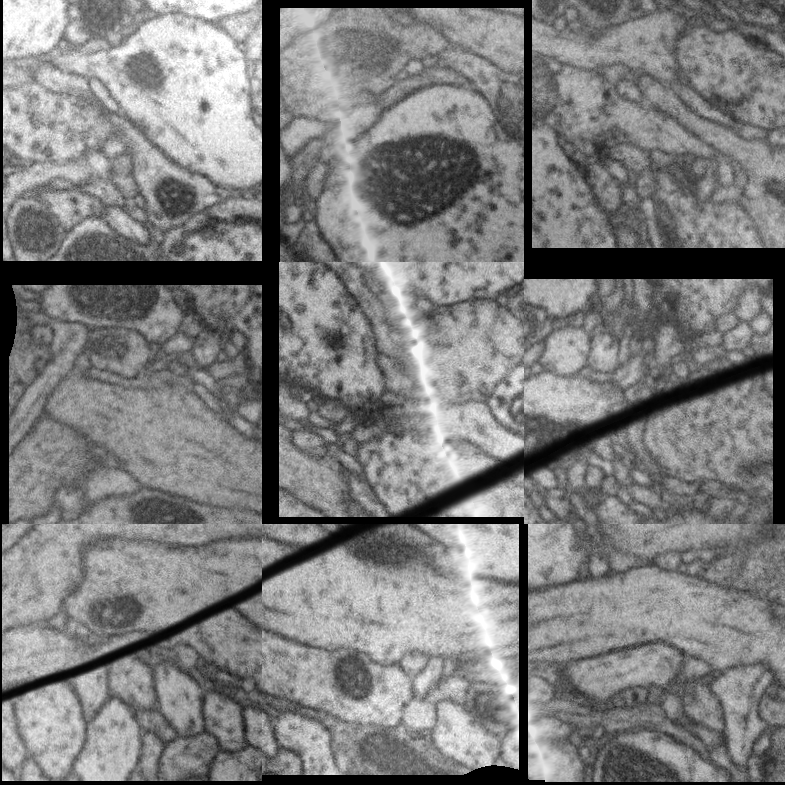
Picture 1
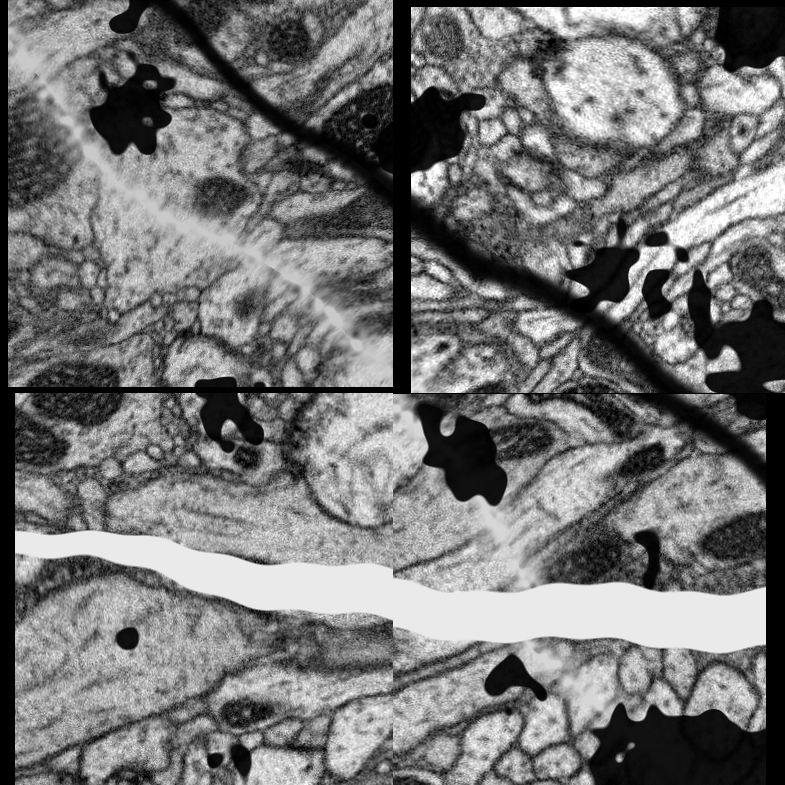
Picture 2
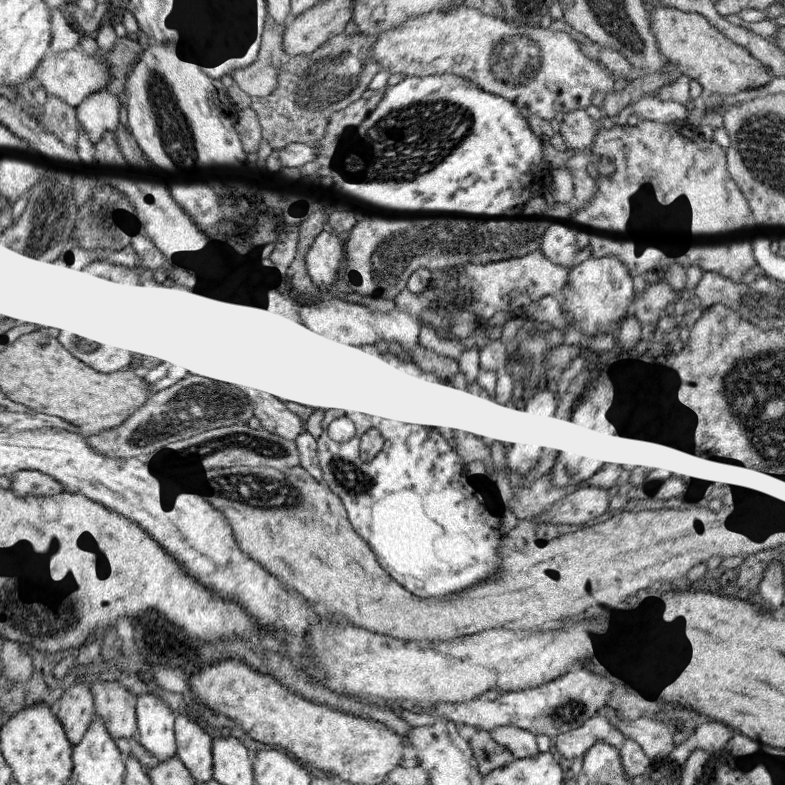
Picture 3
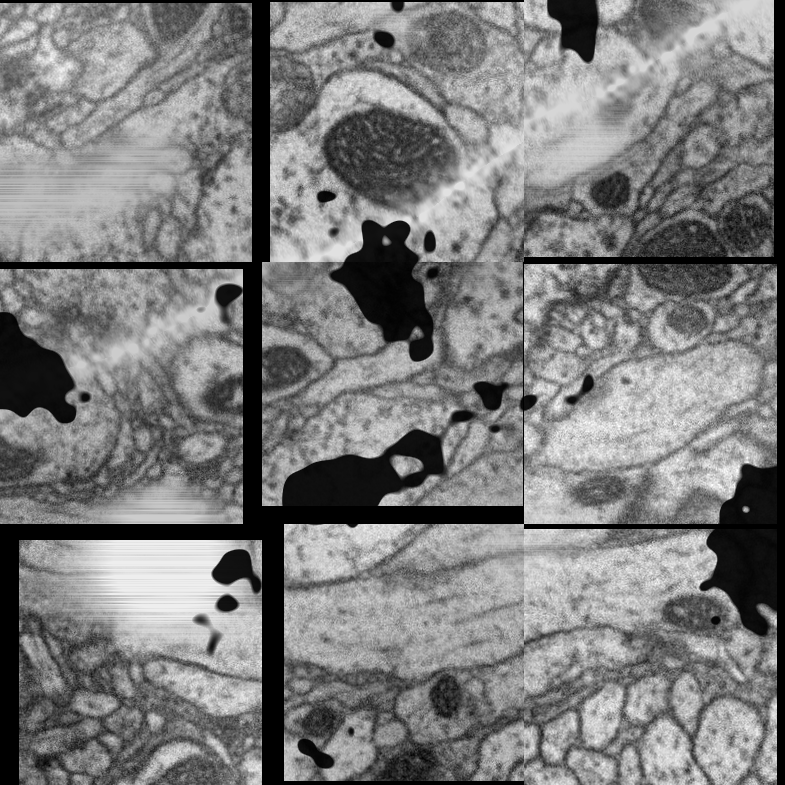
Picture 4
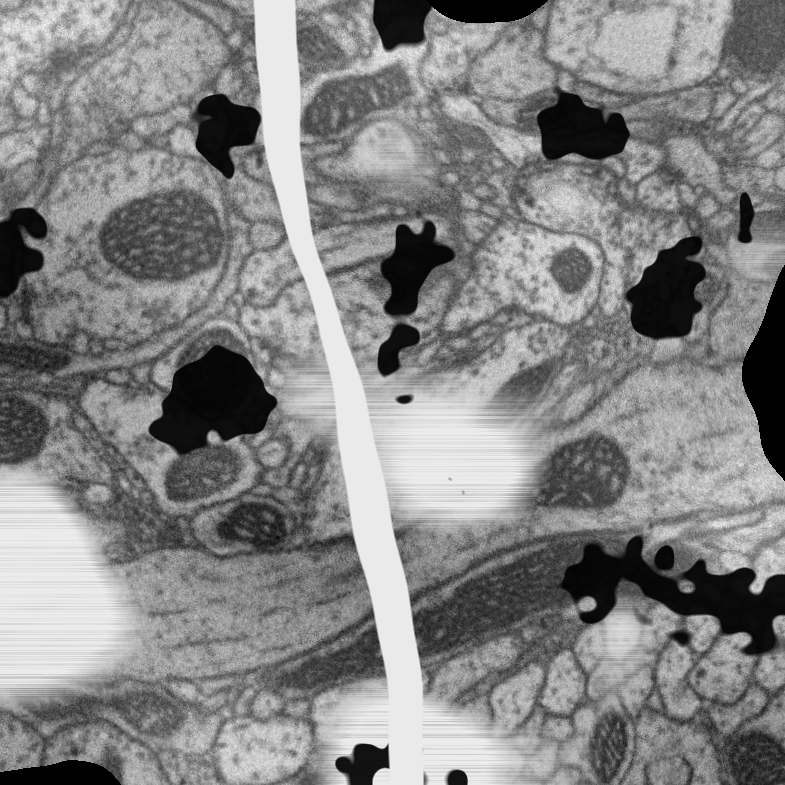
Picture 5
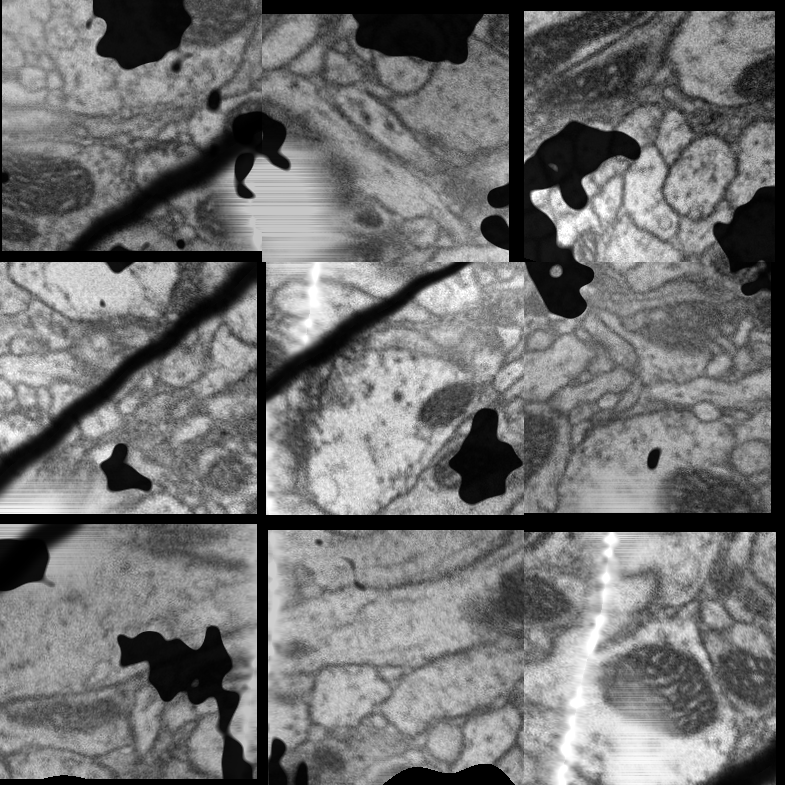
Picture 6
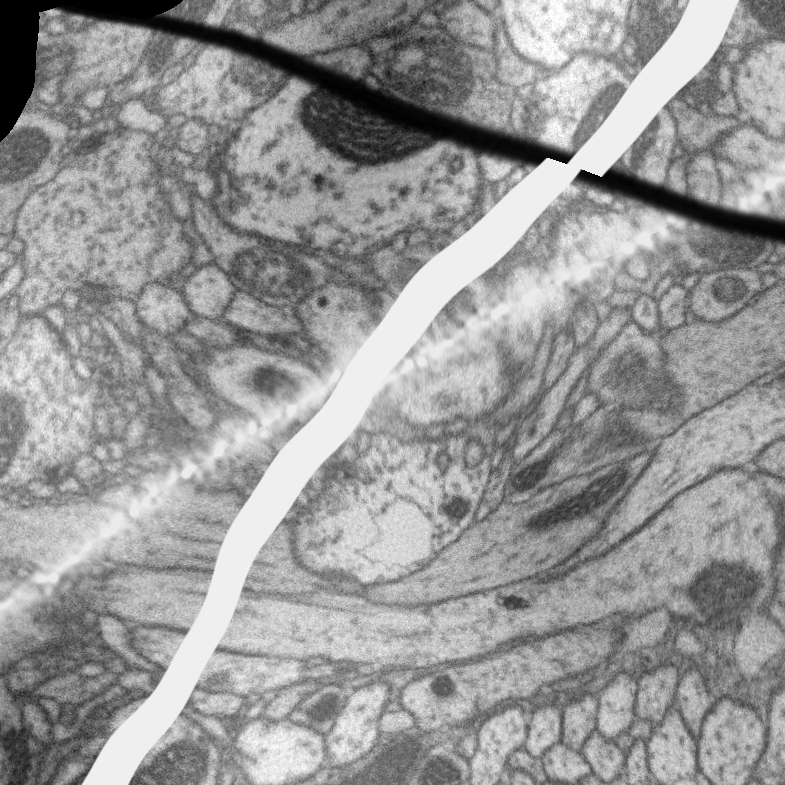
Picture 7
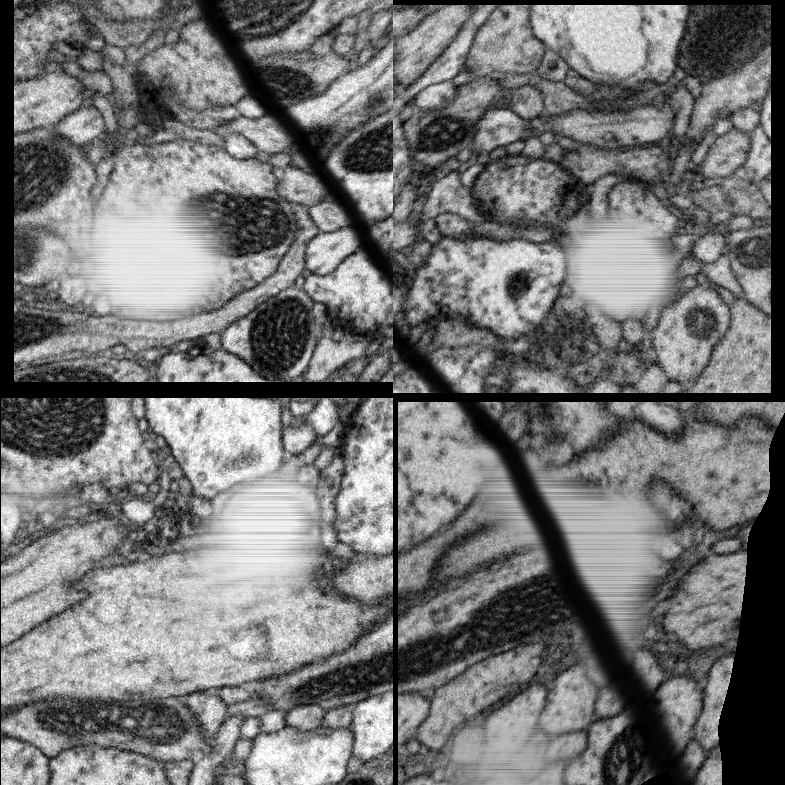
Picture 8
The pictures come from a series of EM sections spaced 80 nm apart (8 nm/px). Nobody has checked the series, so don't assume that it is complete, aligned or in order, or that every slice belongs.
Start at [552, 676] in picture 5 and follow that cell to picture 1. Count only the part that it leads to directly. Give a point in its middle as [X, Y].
[260, 730]

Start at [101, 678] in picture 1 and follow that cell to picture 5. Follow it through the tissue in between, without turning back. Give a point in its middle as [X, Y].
[702, 628]

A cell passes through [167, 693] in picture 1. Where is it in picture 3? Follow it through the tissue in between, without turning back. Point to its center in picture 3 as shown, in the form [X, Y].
[156, 723]

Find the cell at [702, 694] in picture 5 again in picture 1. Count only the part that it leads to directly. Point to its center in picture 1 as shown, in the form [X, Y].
[51, 719]

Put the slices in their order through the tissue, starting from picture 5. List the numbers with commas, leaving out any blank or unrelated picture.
5, 8, 6, 2, 3, 7, 4, 1

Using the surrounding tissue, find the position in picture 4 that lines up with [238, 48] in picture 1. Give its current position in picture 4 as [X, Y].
[528, 54]

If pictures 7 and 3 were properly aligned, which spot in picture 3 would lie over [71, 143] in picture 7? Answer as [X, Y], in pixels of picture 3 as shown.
[720, 135]

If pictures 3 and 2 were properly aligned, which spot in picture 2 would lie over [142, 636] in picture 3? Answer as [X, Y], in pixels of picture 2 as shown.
[610, 564]

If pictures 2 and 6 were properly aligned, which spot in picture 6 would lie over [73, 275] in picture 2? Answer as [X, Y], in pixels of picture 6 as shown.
[16, 75]

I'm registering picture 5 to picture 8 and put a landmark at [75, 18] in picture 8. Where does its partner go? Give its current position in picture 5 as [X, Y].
[30, 33]

